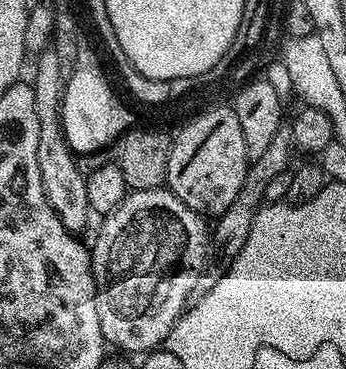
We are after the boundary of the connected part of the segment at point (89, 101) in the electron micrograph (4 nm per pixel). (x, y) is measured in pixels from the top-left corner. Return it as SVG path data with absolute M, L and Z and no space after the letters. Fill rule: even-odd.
M80 44L78 55L80 55L80 63L70 83L70 93L66 99L66 122L62 124L62 127L70 147L73 148L75 154L82 155L82 153L92 153L104 147L109 148L115 140L132 127L130 126L130 115L108 93L100 77L100 71L94 67L96 61L92 53L88 51L88 45Z

